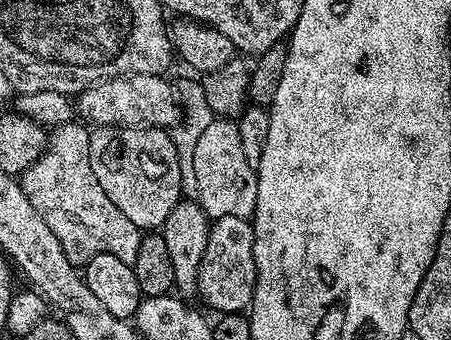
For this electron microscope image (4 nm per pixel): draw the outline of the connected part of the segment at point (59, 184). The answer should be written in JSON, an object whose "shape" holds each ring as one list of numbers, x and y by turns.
{"shape":[[77,120,56,127,48,135,43,156,19,176,21,188,47,228,59,236,63,252,74,266,84,267,100,254,114,254,123,264,133,266,143,234,107,200,107,192,99,188,99,180,95,180,91,168,90,133,90,127]]}

